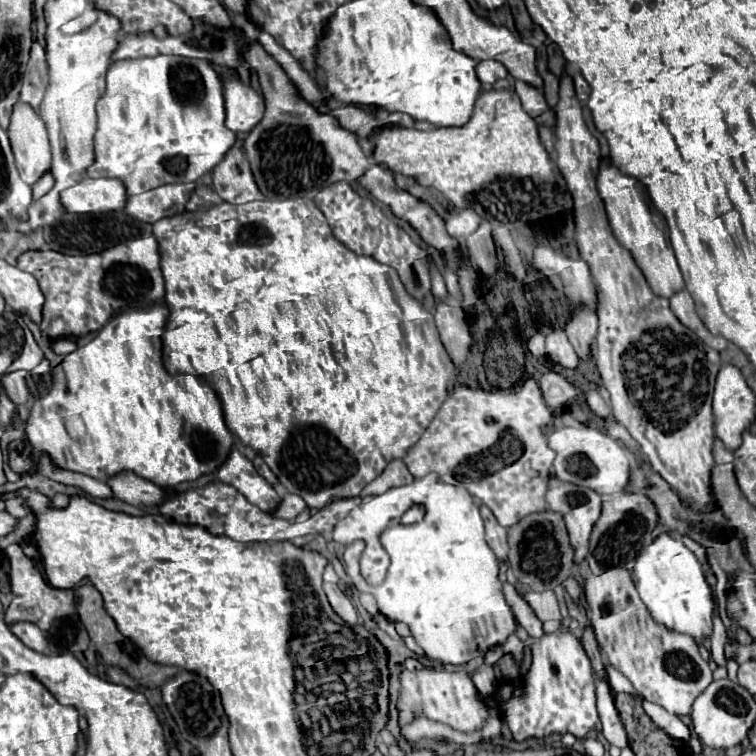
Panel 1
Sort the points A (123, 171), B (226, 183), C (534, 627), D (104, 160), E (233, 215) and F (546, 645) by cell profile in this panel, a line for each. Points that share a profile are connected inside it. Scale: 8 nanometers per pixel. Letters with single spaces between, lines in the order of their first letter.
A D
B
C
E
F

